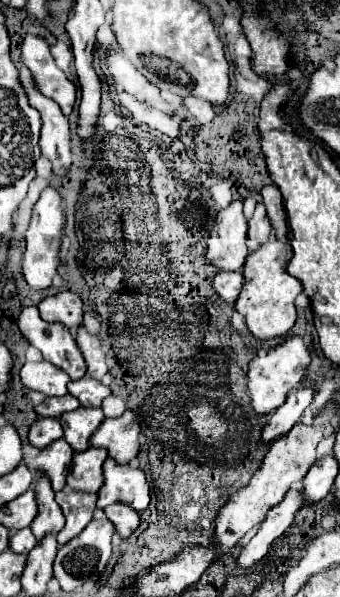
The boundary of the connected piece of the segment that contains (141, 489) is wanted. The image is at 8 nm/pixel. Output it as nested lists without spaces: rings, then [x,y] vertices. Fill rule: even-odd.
[[[112,457],[104,463],[104,487],[98,491],[98,507],[104,509],[112,503],[124,503],[142,513],[150,503],[150,487],[142,469],[120,465]]]

